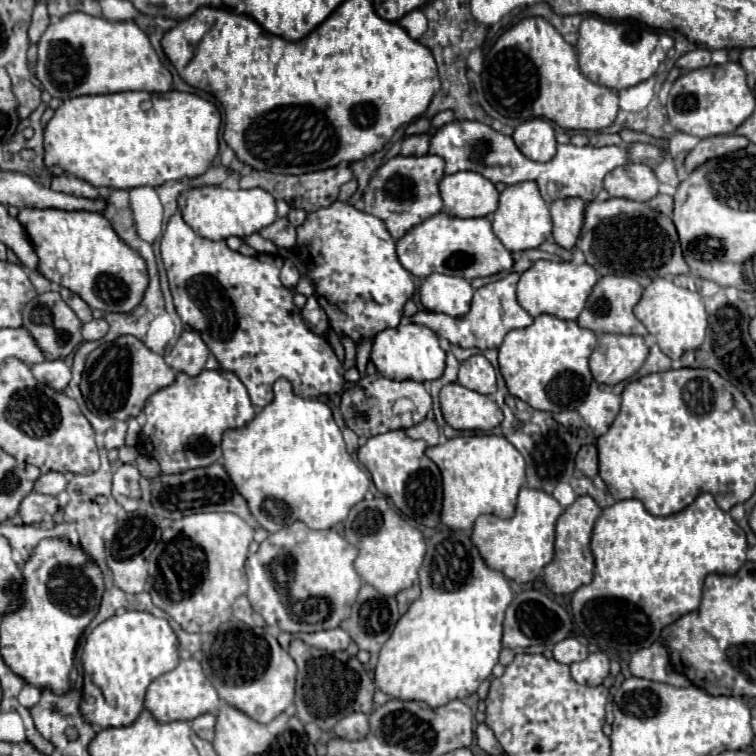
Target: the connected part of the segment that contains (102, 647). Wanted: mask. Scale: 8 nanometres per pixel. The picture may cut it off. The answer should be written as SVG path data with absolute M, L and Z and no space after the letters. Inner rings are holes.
M124 612L108 618L98 624L90 636L86 638L82 668L84 668L84 688L80 700L80 712L84 714L84 722L100 728L120 728L136 722L140 712L144 710L144 694L152 680L170 672L180 662L178 658L178 640L172 632L168 620L156 618L148 612Z

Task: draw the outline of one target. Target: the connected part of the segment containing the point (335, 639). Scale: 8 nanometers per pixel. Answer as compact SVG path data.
M342 628L324 630L324 632L314 632L314 634L294 634L294 638L300 638L300 640L306 642L308 646L322 648L322 650L328 650L328 652L346 650L348 644L350 644L350 636L348 636Z

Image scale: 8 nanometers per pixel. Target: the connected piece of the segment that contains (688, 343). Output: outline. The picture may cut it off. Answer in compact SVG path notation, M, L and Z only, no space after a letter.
M656 278L644 288L644 294L634 308L634 314L646 326L646 330L656 336L658 346L672 360L678 360L688 350L698 350L706 338L708 314L702 296L698 292L674 286L668 278Z

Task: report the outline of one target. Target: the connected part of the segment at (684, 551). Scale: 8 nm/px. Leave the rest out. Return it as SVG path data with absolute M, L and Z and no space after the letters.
M700 494L688 508L664 518L652 516L640 500L620 500L604 508L596 520L590 548L596 560L594 580L572 594L574 624L590 644L602 650L610 648L622 654L634 654L640 648L652 646L660 638L662 628L674 622L672 618L684 616L700 606L702 586L708 574L736 574L746 562L748 542L744 530L732 516L716 506L712 494Z

